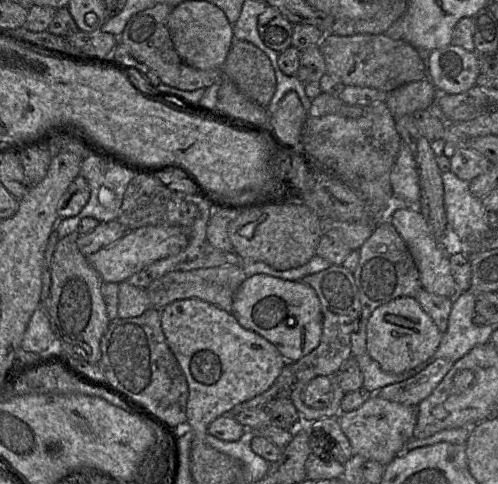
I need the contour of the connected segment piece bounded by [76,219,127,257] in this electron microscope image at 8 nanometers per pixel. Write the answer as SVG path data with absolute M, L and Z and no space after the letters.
M117 220L99 223L94 230L79 235L76 243L79 251L86 257L116 242L127 233L125 227Z

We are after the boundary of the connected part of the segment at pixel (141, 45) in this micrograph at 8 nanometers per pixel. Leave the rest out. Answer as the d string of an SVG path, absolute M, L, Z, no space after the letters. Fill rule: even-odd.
M158 3L134 14L120 35L119 42L137 61L154 71L162 83L184 91L208 88L219 81L221 69L199 70L182 61L174 48L168 29L168 17L173 8Z

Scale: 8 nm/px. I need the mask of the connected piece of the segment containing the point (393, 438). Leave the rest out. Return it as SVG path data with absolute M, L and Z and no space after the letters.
M375 393L358 409L340 412L337 419L350 442L353 455L360 455L366 460L374 460L386 466L403 453L406 444L413 439L418 409L414 406L391 402Z

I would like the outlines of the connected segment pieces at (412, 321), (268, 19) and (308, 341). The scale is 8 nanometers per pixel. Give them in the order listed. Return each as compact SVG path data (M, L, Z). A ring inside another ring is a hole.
M414 297L395 298L377 307L369 317L366 329L367 354L382 370L401 374L421 365L432 357L443 333Z
M267 6L258 17L258 33L263 43L281 53L291 46L293 24L280 11Z
M267 274L247 277L234 295L231 313L243 328L272 343L288 362L298 361L320 343L320 301L315 290L302 281L289 281Z

